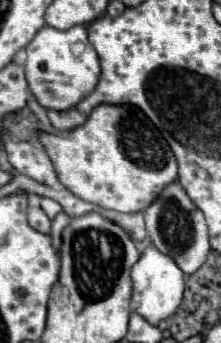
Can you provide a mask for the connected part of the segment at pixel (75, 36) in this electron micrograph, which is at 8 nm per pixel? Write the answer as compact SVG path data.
M44 26L26 46L26 80L28 88L44 110L68 112L74 110L98 84L100 62L96 50L90 46L86 28L74 26L70 30L54 30Z

